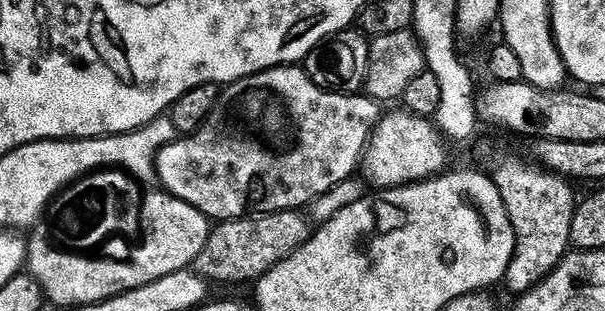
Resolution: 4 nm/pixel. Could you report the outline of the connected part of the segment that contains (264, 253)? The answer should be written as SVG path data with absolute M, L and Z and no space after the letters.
M282 209L276 213L256 213L238 217L235 221L216 224L211 230L211 238L205 243L201 255L197 255L194 272L208 282L251 281L269 272L290 253L295 253L311 238L313 225L303 218L297 209Z

